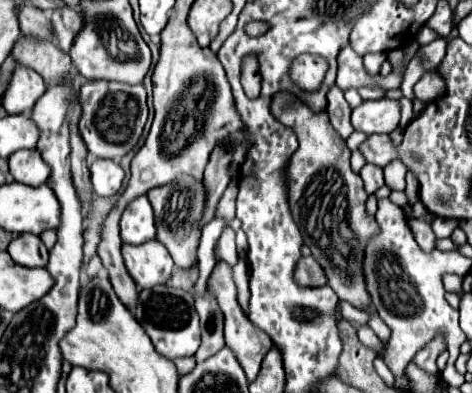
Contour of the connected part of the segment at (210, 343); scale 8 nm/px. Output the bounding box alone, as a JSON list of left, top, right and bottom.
[195,289,225,363]

